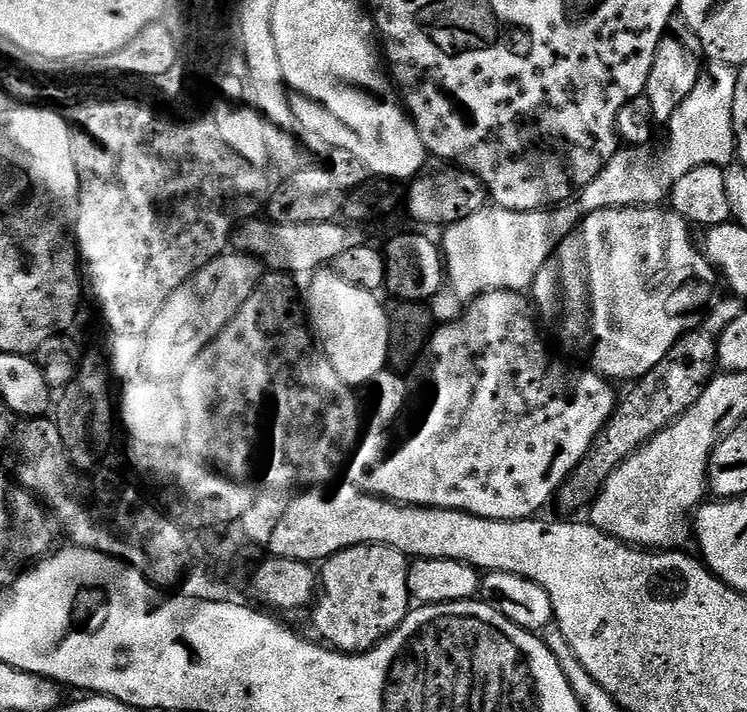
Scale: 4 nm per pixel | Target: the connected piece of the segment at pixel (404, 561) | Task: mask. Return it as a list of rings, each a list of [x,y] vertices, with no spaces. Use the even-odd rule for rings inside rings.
[[[381,544],[350,546],[329,560],[323,561],[318,568],[318,599],[311,605],[312,624],[321,641],[327,647],[349,654],[370,651],[392,633],[408,616],[412,606],[409,594],[409,557],[400,551]]]

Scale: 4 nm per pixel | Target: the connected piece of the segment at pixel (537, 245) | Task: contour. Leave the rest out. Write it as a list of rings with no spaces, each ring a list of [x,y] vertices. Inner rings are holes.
[[[598,176],[586,186],[577,197],[562,205],[553,207],[551,210],[542,212],[519,212],[518,210],[506,210],[495,206],[485,206],[478,210],[478,214],[470,214],[470,218],[462,218],[462,222],[454,222],[443,229],[442,251],[444,254],[444,270],[446,279],[440,288],[439,294],[430,301],[430,316],[437,325],[449,324],[473,304],[476,299],[487,292],[519,292],[531,289],[532,283],[538,278],[538,270],[546,266],[549,258],[556,255],[556,248],[571,232],[577,231],[581,221],[591,213],[597,213],[602,209],[630,208],[630,207],[653,207],[650,200],[612,200],[612,204],[604,204],[600,200],[600,184]],[[515,224],[521,224],[520,240],[512,236],[509,240],[496,240],[504,232],[504,228],[512,228]]]

